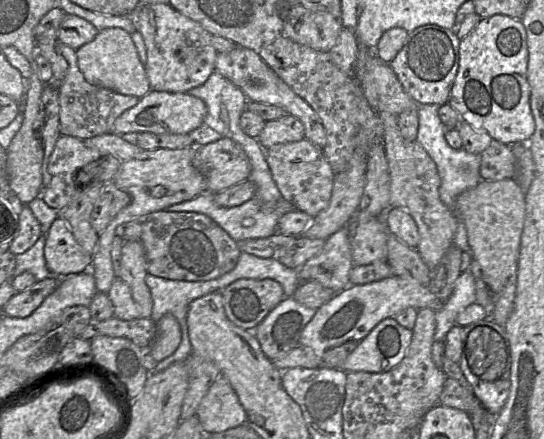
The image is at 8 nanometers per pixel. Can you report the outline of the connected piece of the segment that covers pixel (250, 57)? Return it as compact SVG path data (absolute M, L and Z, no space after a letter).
M237 46L225 53L218 53L215 70L236 85L250 102L258 102L278 106L287 115L298 118L304 126L305 139L321 150L326 144L326 132L316 112L260 58L253 50Z

